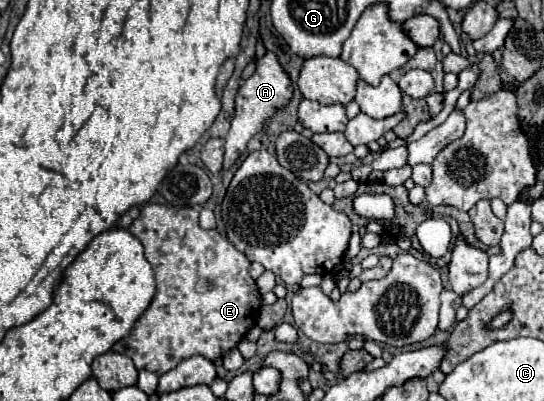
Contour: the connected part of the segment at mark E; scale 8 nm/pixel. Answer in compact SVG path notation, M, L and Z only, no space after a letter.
M146 204L140 210L140 216L132 222L130 232L138 236L146 248L146 258L154 268L158 290L148 310L136 322L134 332L128 338L116 342L112 350L130 356L138 370L150 370L160 376L190 356L198 354L214 362L236 348L256 324L260 312L260 292L254 278L250 276L248 258L226 238L222 238L216 228L202 230L198 224L198 210L194 208L174 210L160 204Z

